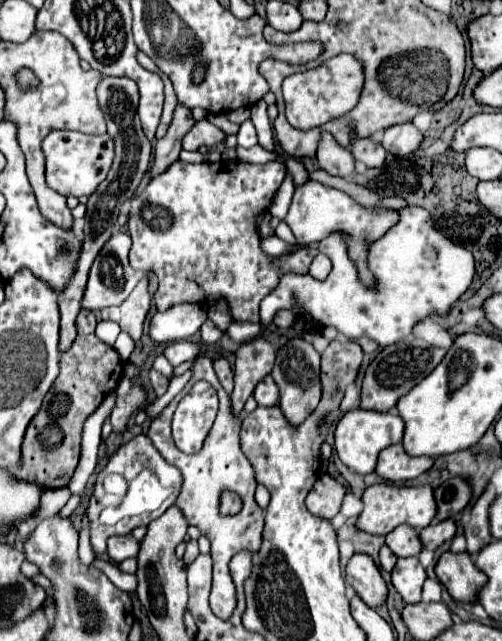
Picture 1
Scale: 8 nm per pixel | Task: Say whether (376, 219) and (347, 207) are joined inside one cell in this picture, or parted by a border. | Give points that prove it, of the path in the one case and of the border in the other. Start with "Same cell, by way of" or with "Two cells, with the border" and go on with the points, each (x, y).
Same cell, by way of (360, 211)

